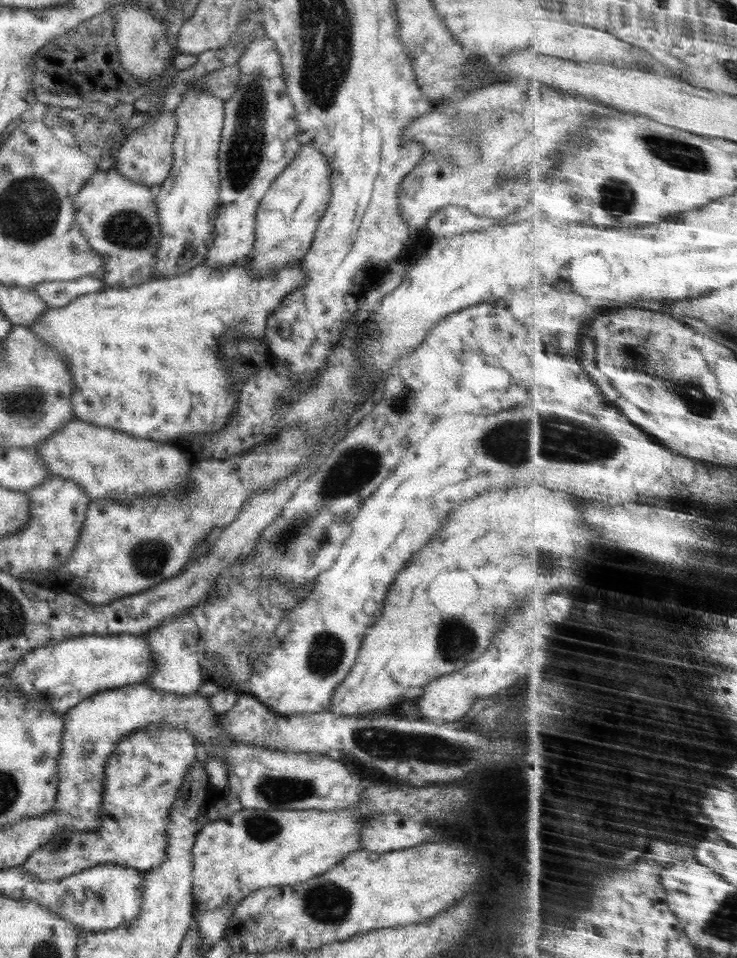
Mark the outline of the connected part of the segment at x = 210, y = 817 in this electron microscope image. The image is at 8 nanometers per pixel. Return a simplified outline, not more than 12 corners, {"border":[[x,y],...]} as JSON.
{"border":[[228,787],[207,791],[197,817],[200,826],[243,810]]}

